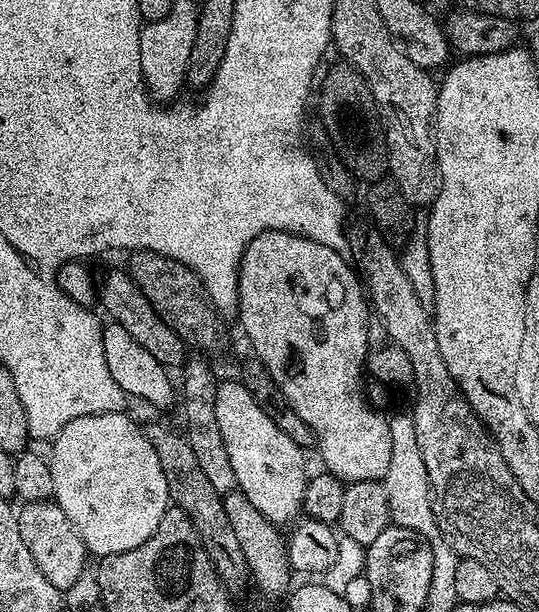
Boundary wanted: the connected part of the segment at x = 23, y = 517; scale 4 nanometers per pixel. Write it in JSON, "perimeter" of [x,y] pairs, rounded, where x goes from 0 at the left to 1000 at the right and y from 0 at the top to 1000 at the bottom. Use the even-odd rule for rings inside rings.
{"perimeter":[[[56,819],[41,824],[32,838],[35,855],[35,874],[43,874],[43,887],[50,887],[50,900],[58,900],[58,913],[80,933],[87,953],[95,953],[108,966],[122,966],[158,936],[158,910],[161,899],[154,881],[145,874],[143,864],[117,842],[117,835],[106,827],[106,820]]]}

